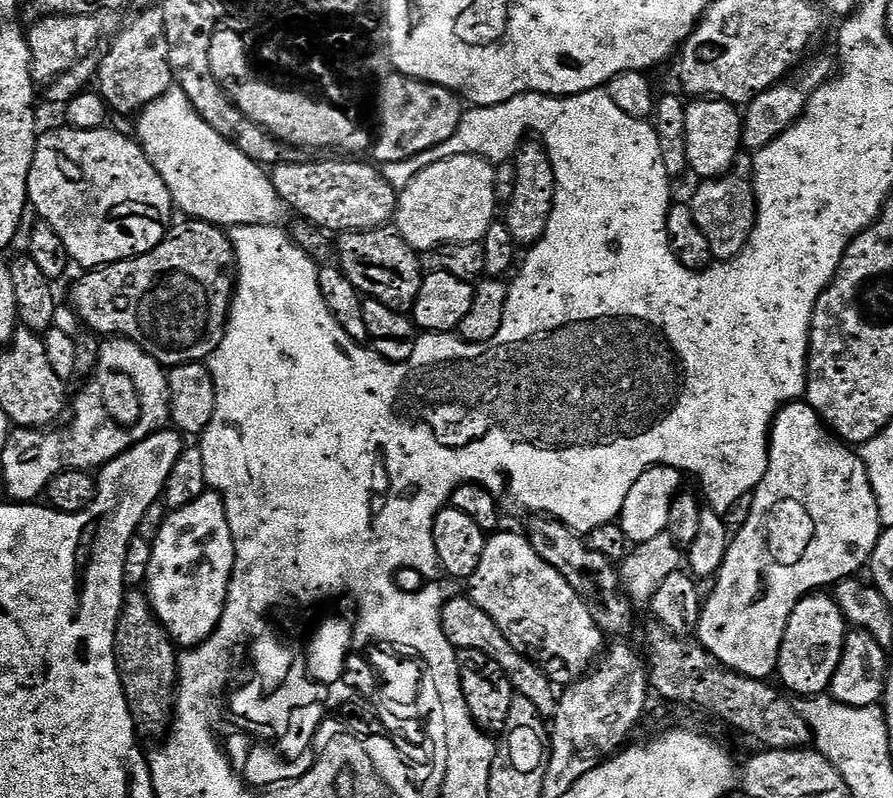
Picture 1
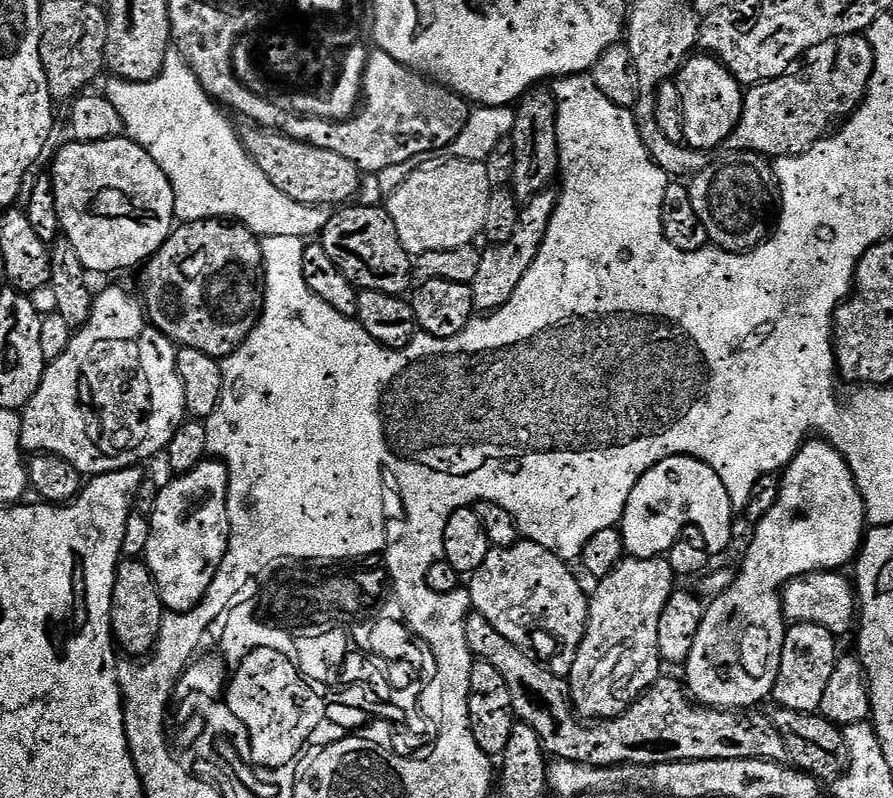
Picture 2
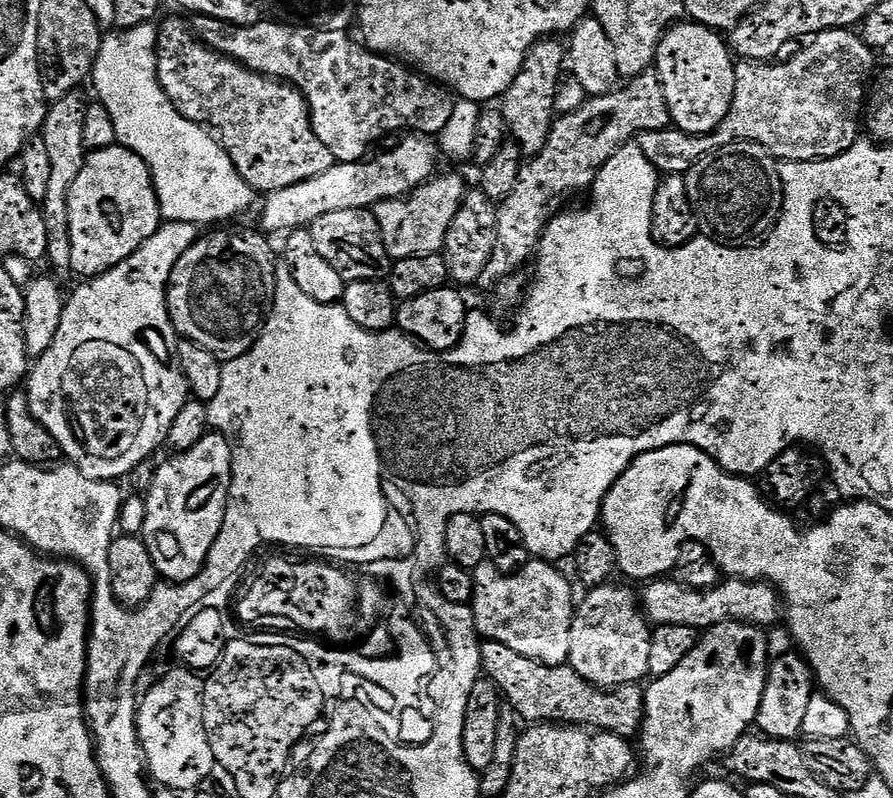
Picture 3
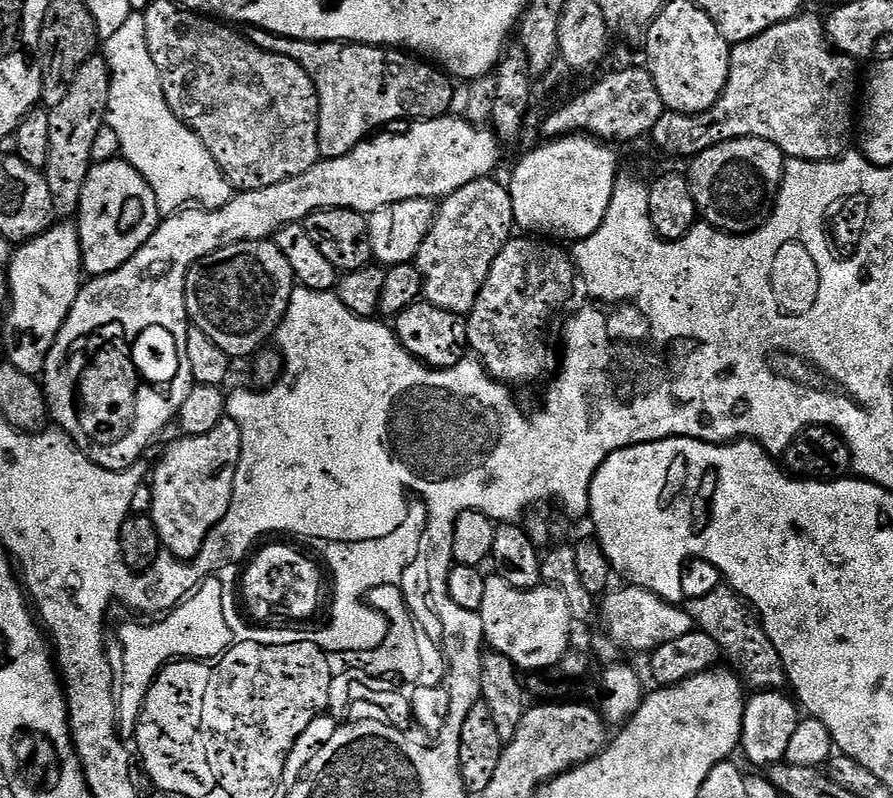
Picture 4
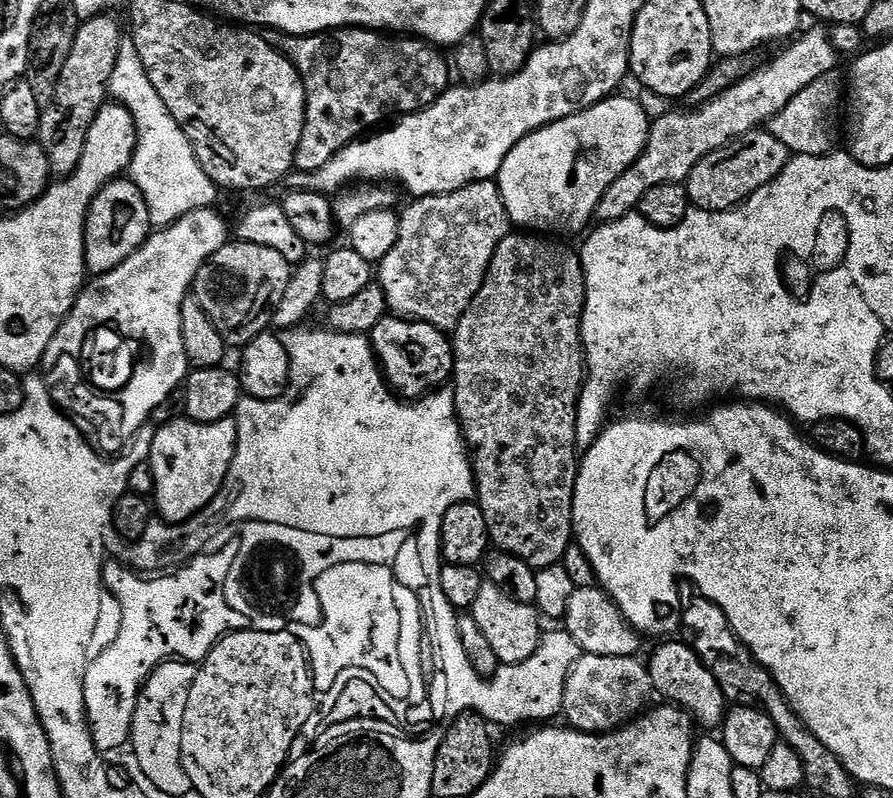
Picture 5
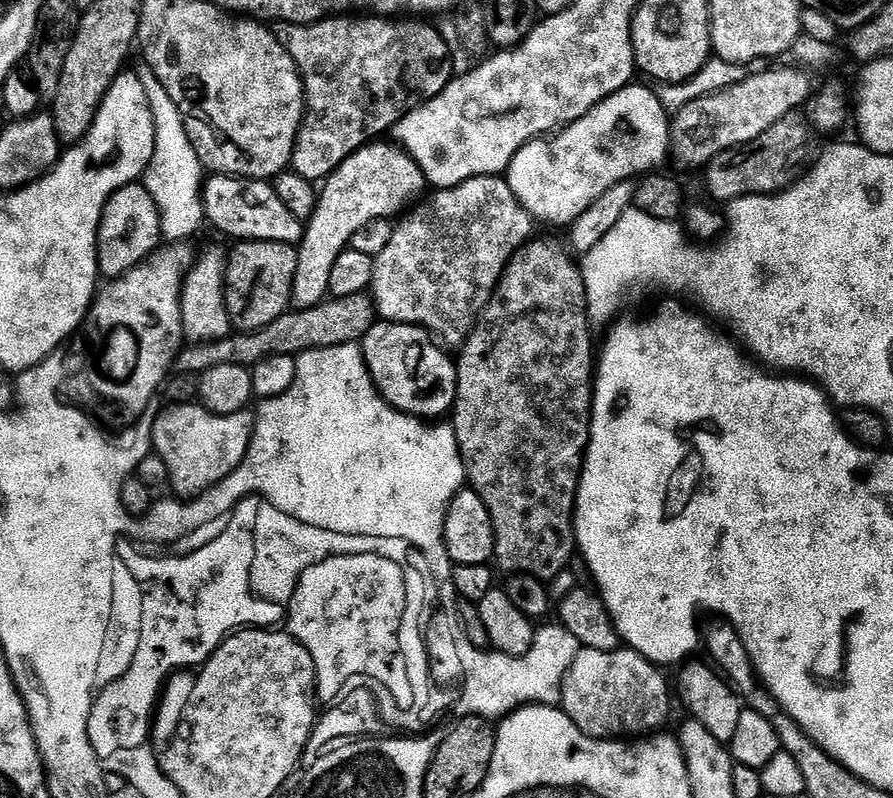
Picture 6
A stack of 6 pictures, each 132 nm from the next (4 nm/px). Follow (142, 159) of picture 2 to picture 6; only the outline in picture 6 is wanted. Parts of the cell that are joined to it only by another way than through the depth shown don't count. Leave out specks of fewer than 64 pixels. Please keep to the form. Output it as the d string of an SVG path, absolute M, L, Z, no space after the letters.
M143 183L127 184L108 199L104 217L100 219L100 229L96 239L96 267L104 278L126 275L130 269L139 268L147 261L161 243L160 211L152 195L144 189Z

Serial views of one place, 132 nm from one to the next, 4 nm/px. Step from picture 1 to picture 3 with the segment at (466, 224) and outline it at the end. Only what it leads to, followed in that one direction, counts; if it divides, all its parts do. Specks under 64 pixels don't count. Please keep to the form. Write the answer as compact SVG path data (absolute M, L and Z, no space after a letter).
M437 174L426 183L417 185L403 198L381 200L375 205L376 221L393 261L440 252L446 242L450 222L454 222L454 214L458 214L464 201L465 191L462 177Z

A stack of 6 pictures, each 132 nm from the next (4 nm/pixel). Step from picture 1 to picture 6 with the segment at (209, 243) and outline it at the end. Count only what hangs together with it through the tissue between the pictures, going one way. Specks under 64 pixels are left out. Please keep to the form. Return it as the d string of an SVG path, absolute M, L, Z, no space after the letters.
M245 240L237 243L235 247L236 249L228 252L228 269L224 275L226 306L230 310L233 325L239 331L253 332L262 326L270 326L270 322L274 322L274 318L289 311L299 254L293 245L282 242L266 242L265 240Z

